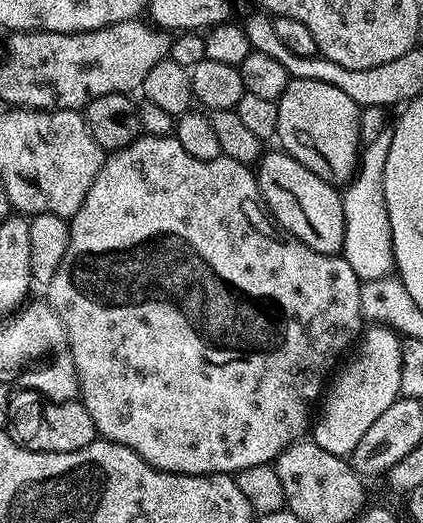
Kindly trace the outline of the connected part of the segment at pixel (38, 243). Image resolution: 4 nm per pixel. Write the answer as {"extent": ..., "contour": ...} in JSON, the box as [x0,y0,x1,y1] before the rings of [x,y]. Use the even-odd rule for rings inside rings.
{"extent":[28,132,364,475],"contour":[[[146,132],[135,138],[129,146],[124,146],[121,150],[113,151],[103,161],[96,180],[92,180],[92,184],[88,188],[88,194],[84,196],[84,202],[80,204],[80,208],[74,213],[73,218],[69,219],[69,222],[65,218],[57,218],[55,214],[36,214],[30,218],[28,233],[30,236],[30,247],[32,248],[32,279],[35,283],[50,282],[50,287],[47,288],[46,294],[44,294],[45,301],[50,303],[50,306],[56,312],[56,316],[60,316],[60,320],[64,324],[72,360],[78,373],[80,401],[83,406],[88,408],[88,416],[92,416],[95,431],[105,441],[124,444],[128,448],[132,448],[149,466],[155,466],[157,470],[167,470],[173,474],[233,475],[235,472],[244,468],[265,466],[273,463],[274,459],[287,446],[291,446],[292,443],[299,441],[305,435],[302,433],[305,430],[307,433],[311,429],[312,411],[315,409],[316,403],[319,401],[320,395],[323,393],[332,371],[339,365],[338,357],[346,349],[349,351],[359,341],[364,329],[364,319],[360,306],[362,282],[356,276],[356,272],[352,272],[352,268],[346,263],[345,258],[336,254],[321,254],[320,252],[316,252],[312,248],[308,248],[303,242],[287,236],[281,229],[276,228],[274,215],[267,210],[265,202],[262,201],[262,193],[258,187],[255,171],[247,163],[237,162],[225,156],[216,160],[196,160],[196,156],[188,156],[188,152],[184,152],[184,148],[181,146],[178,138],[171,136],[169,133],[166,134],[149,134],[149,132]]]}

